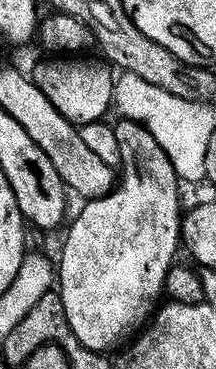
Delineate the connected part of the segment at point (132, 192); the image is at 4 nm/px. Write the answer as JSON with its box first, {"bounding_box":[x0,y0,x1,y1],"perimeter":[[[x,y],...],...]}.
{"bounding_box":[59,118,183,352],"perimeter":[[[121,118],[118,123],[113,131],[123,159],[119,184],[107,196],[88,199],[73,223],[71,218],[61,246],[61,266],[59,262],[59,293],[67,312],[67,324],[71,324],[79,344],[98,352],[116,351],[120,342],[128,343],[150,321],[158,305],[157,297],[162,297],[169,267],[174,265],[173,253],[177,246],[179,250],[181,242],[183,211],[177,197],[178,176],[167,152],[159,148],[159,140],[145,126],[129,118]]]}

